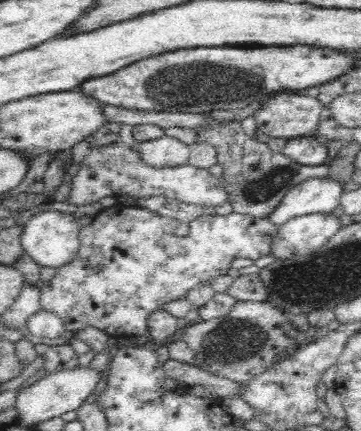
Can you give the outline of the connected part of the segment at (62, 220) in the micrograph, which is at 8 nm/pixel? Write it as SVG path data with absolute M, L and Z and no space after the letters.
M55 210L40 211L21 227L20 244L23 252L42 267L57 269L71 262L79 254L80 248L78 232L81 227L76 221L71 214L67 215Z

